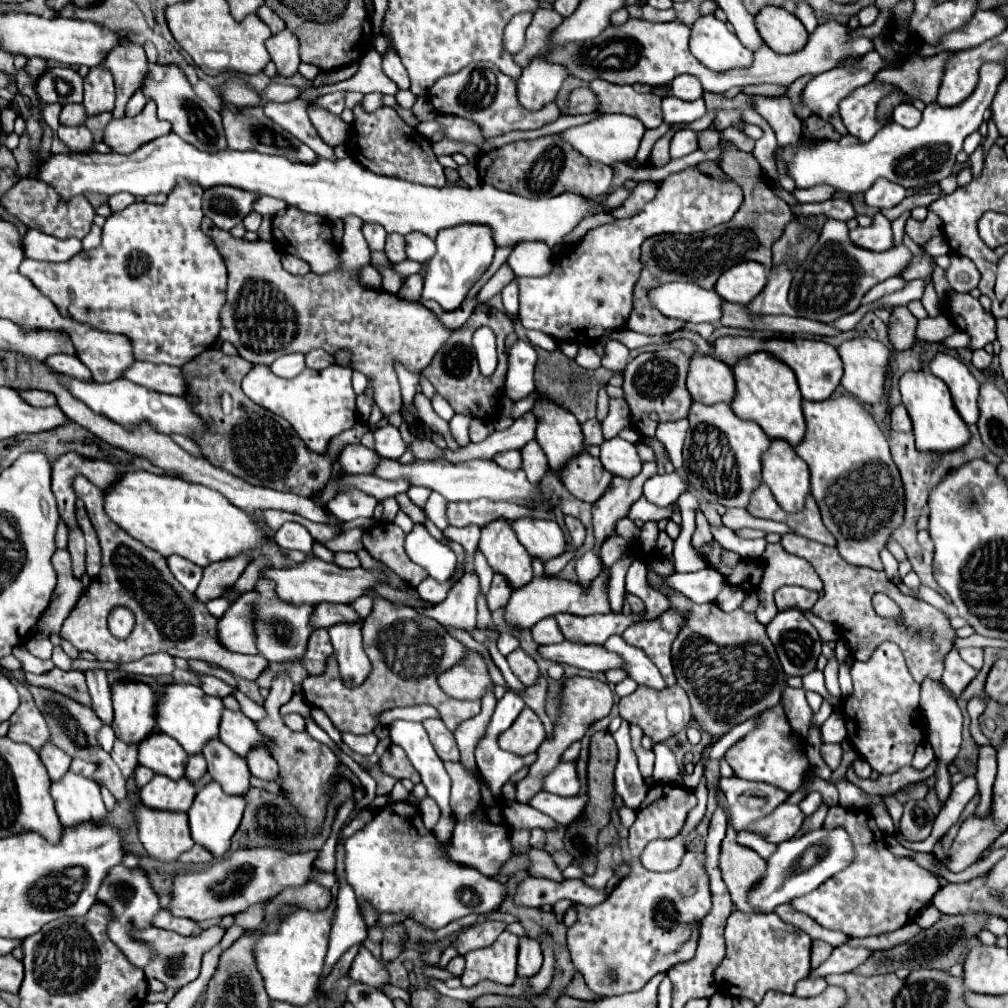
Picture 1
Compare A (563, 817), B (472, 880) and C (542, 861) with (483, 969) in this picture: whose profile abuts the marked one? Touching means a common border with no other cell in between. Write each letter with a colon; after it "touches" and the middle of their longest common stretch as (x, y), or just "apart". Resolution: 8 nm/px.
A: apart
B: apart
C: apart

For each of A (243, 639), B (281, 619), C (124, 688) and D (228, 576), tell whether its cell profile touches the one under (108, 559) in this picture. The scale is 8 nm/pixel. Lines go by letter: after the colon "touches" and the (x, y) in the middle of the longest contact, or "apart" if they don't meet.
A: touches (227, 647)
B: touches (263, 656)
C: apart
D: touches (198, 599)

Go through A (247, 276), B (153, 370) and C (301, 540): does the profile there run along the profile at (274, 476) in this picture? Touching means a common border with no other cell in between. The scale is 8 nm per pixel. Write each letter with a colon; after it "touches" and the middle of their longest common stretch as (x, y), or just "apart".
A: touches (245, 359)
B: touches (184, 381)
C: apart

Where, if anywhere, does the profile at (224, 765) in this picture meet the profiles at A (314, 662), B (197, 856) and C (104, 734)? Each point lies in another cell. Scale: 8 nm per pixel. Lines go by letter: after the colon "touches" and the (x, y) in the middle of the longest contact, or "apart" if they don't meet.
A: apart
B: apart
C: apart

